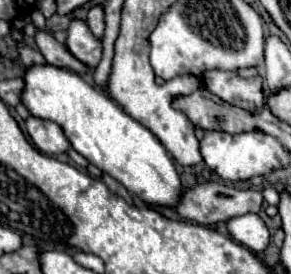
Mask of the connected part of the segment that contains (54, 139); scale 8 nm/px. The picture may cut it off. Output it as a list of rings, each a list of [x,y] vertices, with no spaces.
[[[28,117],[26,129],[28,129],[28,135],[34,141],[34,145],[46,155],[60,155],[70,149],[70,141],[66,139],[62,127],[54,121]]]

